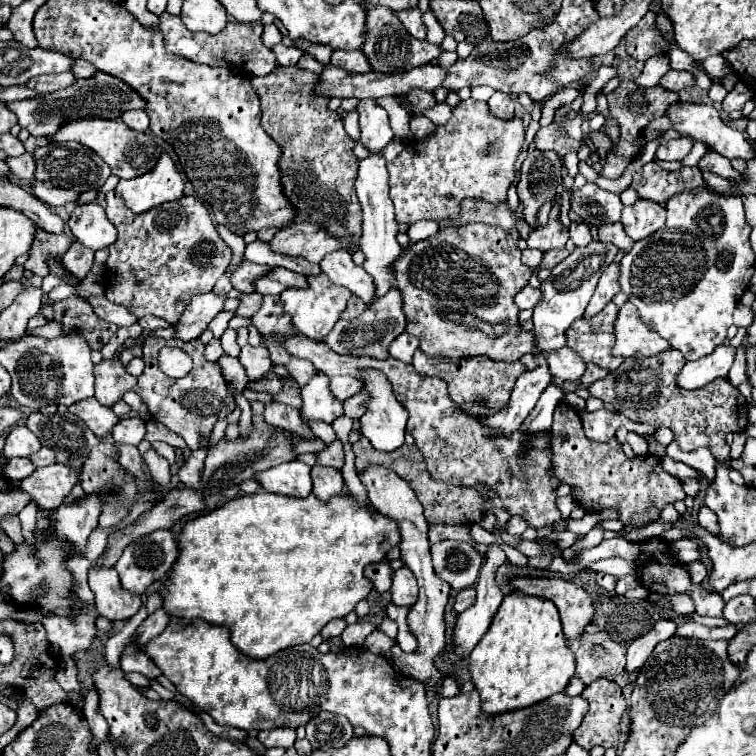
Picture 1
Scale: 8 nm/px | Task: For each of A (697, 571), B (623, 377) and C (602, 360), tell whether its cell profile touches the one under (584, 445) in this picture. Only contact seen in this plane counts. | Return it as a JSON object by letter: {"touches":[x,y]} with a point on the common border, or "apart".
{"A":"apart","B":"apart","C":"apart"}

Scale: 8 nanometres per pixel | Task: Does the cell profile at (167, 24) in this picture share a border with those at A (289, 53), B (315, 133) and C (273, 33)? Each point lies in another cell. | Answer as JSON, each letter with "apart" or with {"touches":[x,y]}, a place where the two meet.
{"A":{"touches":[274,57]},"B":{"touches":[265,74]},"C":{"touches":[262,41]}}

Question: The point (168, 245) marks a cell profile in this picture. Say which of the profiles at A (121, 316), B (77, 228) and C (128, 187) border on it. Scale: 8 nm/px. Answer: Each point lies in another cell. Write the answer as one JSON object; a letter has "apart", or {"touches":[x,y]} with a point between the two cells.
{"A":{"touches":[121,305]},"B":{"touches":[112,224]},"C":{"touches":[144,210]}}

